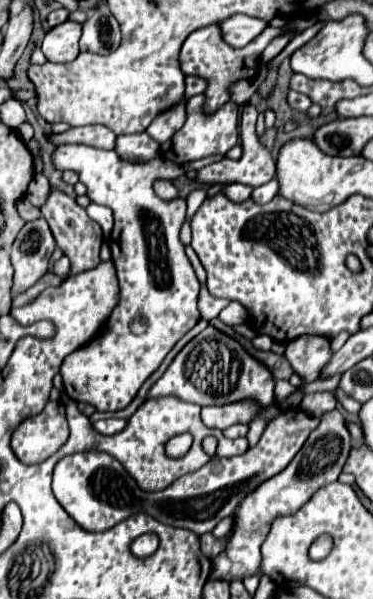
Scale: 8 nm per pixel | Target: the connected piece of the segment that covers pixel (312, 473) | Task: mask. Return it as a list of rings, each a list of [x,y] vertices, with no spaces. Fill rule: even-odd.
[[[339,410],[327,412],[321,418],[321,424],[311,432],[303,448],[295,454],[295,458],[289,462],[289,466],[259,484],[249,496],[245,496],[235,512],[233,532],[229,536],[229,542],[225,550],[213,560],[211,568],[211,580],[243,580],[245,576],[257,574],[261,564],[261,544],[267,538],[271,530],[271,522],[277,516],[291,516],[295,514],[309,498],[325,484],[335,482],[343,470],[343,464],[351,450],[351,436],[345,426],[345,420]]]

